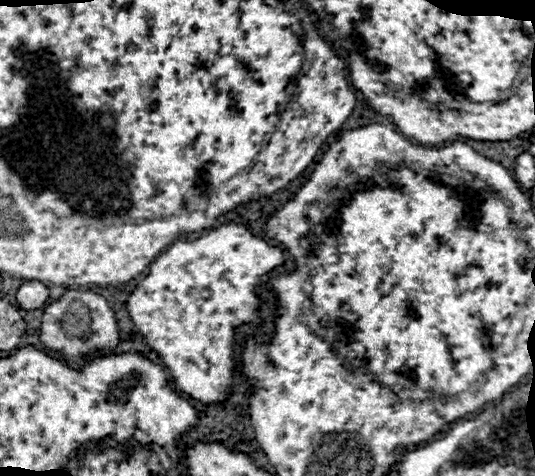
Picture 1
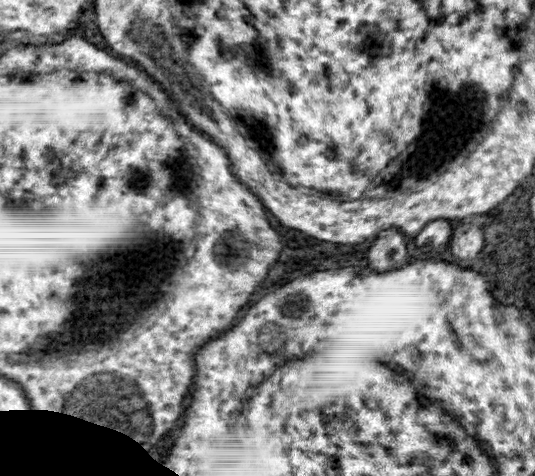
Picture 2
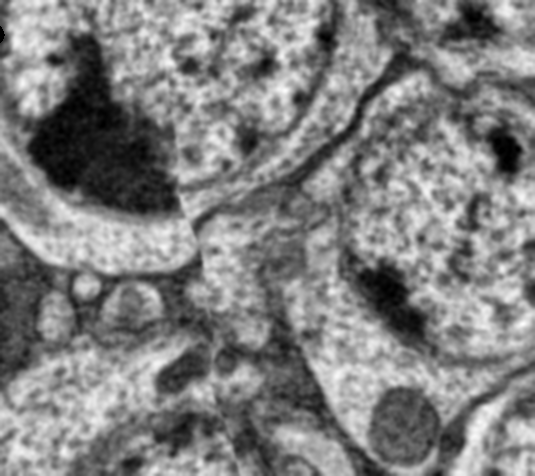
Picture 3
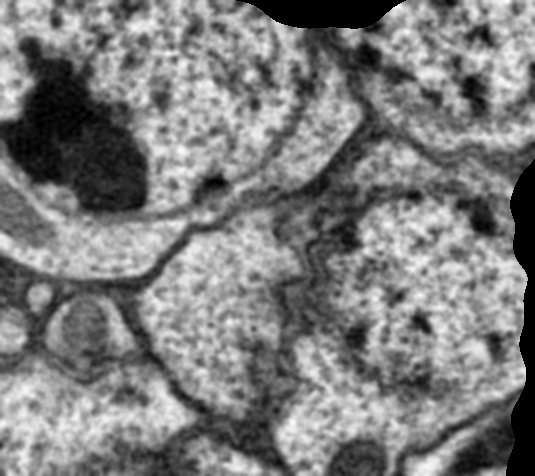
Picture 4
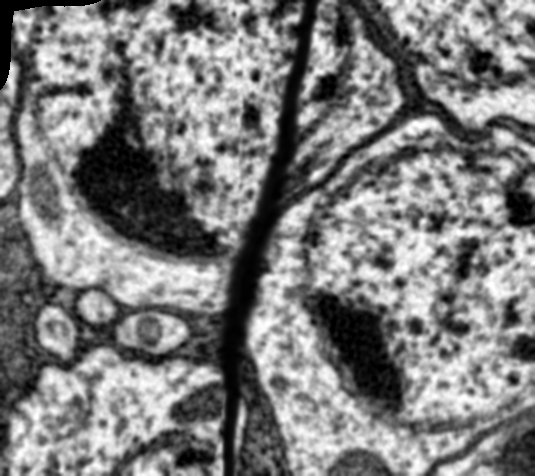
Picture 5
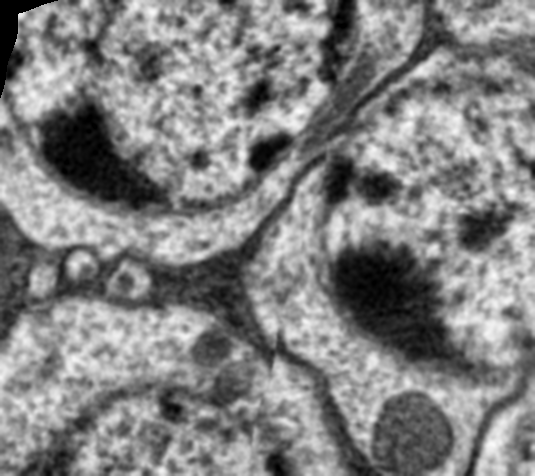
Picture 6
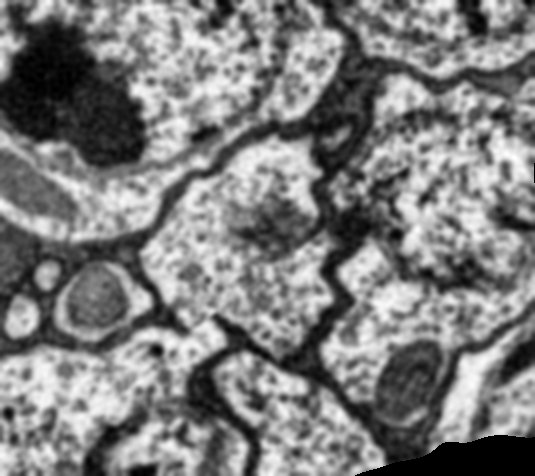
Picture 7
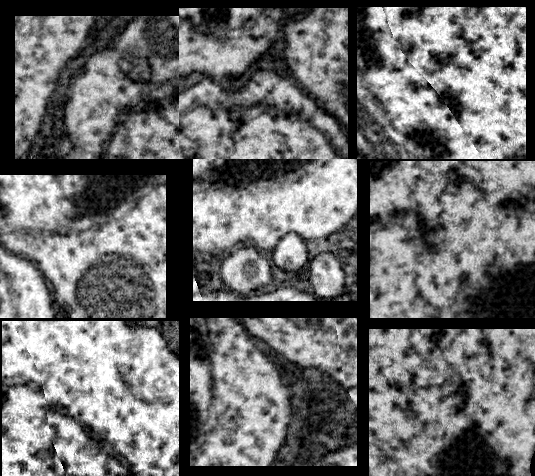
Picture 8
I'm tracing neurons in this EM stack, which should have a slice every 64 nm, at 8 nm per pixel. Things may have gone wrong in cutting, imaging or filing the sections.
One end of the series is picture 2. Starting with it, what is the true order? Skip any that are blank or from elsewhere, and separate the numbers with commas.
2, 6, 8, 5, 3, 1, 4, 7

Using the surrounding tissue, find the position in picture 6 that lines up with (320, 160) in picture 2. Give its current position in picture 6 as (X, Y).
(210, 169)

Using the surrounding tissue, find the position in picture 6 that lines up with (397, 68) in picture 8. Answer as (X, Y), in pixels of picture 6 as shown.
(302, 78)

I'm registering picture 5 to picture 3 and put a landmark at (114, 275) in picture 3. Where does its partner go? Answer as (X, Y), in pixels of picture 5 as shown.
(132, 306)

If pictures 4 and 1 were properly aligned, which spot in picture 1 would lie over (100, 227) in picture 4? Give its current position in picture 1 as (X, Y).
(90, 231)

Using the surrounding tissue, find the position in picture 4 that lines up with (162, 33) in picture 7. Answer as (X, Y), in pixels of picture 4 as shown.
(177, 80)

